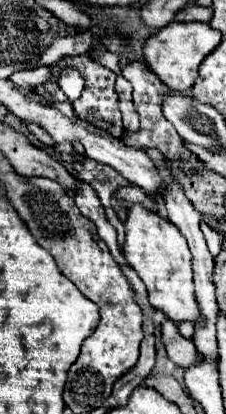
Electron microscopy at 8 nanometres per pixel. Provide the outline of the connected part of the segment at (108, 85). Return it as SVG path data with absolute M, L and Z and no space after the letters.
M94 45L85 54L79 56L65 57L60 62L53 64L52 77L51 77L52 80L49 80L49 82L46 82L41 86L58 86L57 78L59 78L58 76L59 69L60 70L62 69L63 63L65 63L66 65L69 64L70 66L74 67L81 73L81 75L85 80L84 90L82 91L79 100L77 100L77 104L79 104L79 118L83 118L83 120L87 120L87 122L91 122L91 124L95 124L95 126L99 126L99 128L103 128L103 130L107 130L107 132L111 132L113 136L117 136L117 138L121 138L121 134L123 134L125 130L123 130L123 124L121 124L121 112L119 112L119 106L117 105L119 98L117 93L115 92L115 83L117 76L108 68L100 64L97 64L97 62L93 62L93 59L91 57L91 51L94 48L96 48L96 45Z

